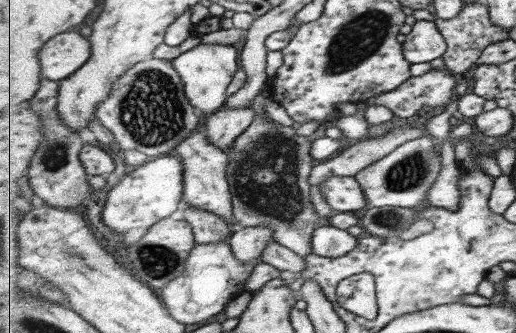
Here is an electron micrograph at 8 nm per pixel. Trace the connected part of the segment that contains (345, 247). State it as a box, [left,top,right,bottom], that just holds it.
[313,224,359,258]

